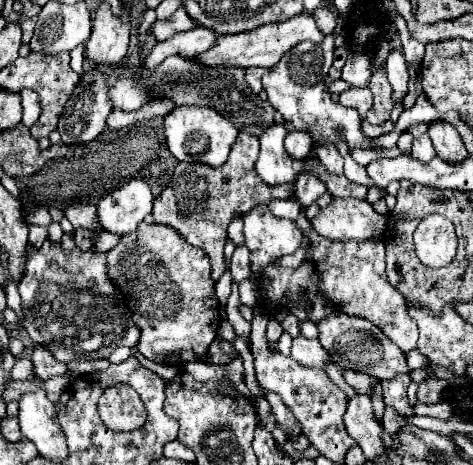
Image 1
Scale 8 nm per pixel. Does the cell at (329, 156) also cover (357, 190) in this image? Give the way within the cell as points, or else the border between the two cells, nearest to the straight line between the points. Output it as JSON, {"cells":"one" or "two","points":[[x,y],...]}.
{"cells":"two","points":[[319,163],[322,163],[324,165],[324,168],[327,169],[329,173],[335,173],[335,175],[344,175]]}

